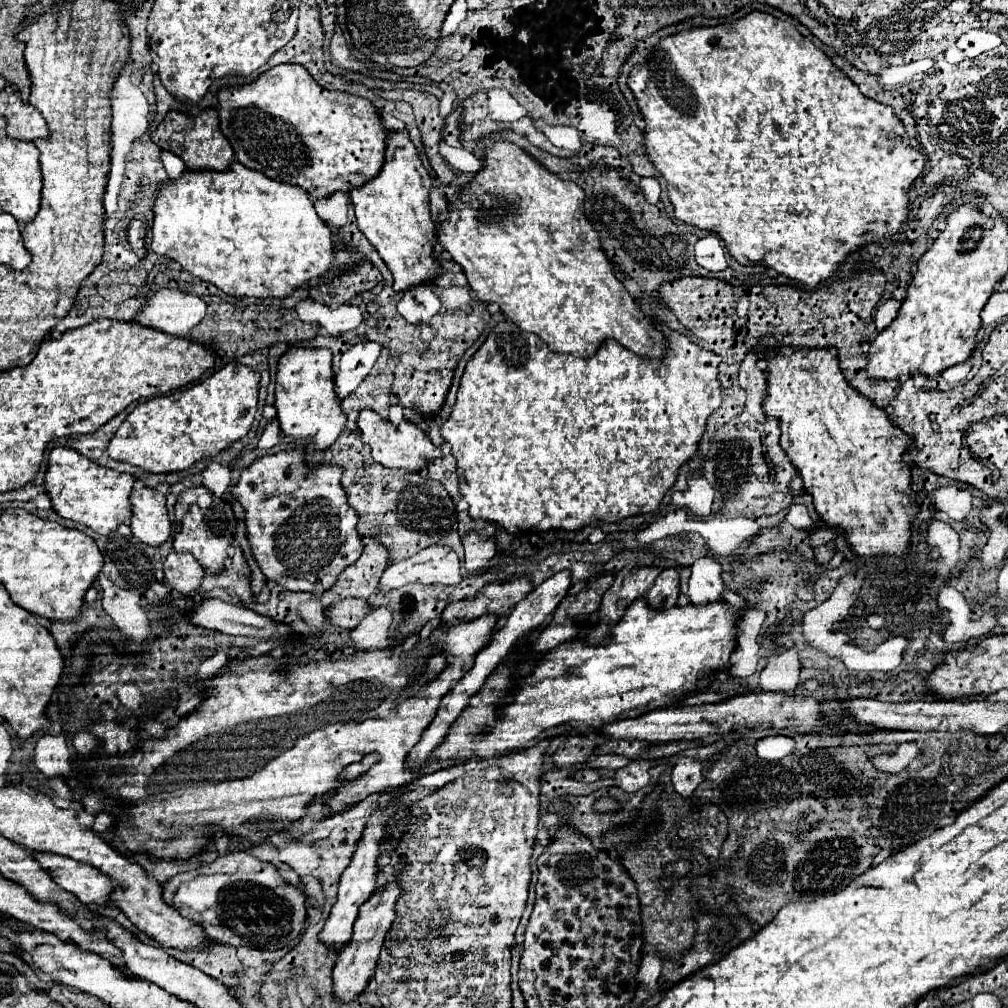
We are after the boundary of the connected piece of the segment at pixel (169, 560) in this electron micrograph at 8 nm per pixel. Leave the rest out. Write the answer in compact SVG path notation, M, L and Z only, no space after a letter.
M170 551L170 555L164 561L164 573L166 573L166 585L180 591L182 595L198 591L204 577L204 569L192 555L174 551Z

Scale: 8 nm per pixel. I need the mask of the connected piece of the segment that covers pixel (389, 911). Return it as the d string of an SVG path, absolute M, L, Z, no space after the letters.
M392 881L384 885L384 889L376 889L372 897L360 907L358 919L354 923L354 935L352 939L338 951L338 961L334 965L334 995L340 1001L352 1001L362 993L366 983L374 977L374 967L378 961L378 953L382 949L384 937L396 917L396 901L400 897L400 885L398 881Z

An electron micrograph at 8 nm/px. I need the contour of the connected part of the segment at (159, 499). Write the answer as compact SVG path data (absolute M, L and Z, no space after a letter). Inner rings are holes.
M150 487L132 491L132 523L130 529L134 537L150 547L160 547L172 533L172 523L166 509L166 499L162 493Z

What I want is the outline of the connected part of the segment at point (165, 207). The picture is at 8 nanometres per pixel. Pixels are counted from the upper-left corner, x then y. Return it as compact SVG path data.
M238 161L232 163L232 167L228 171L186 171L178 181L168 181L160 187L158 195L156 195L156 203L154 203L154 225L152 225L152 251L164 257L170 257L174 261L178 261L182 265L184 271L192 273L194 277L208 281L212 285L216 285L218 289L222 289L226 295L232 297L288 297L292 295L294 289L298 289L300 285L314 281L314 279L322 279L324 273L332 267L334 263L334 245L332 245L332 231L330 227L316 215L314 205L308 197L308 193L304 193L304 189L298 189L296 185L284 185L280 181L272 181L268 177L264 177L262 173L256 173L252 169L244 169Z

